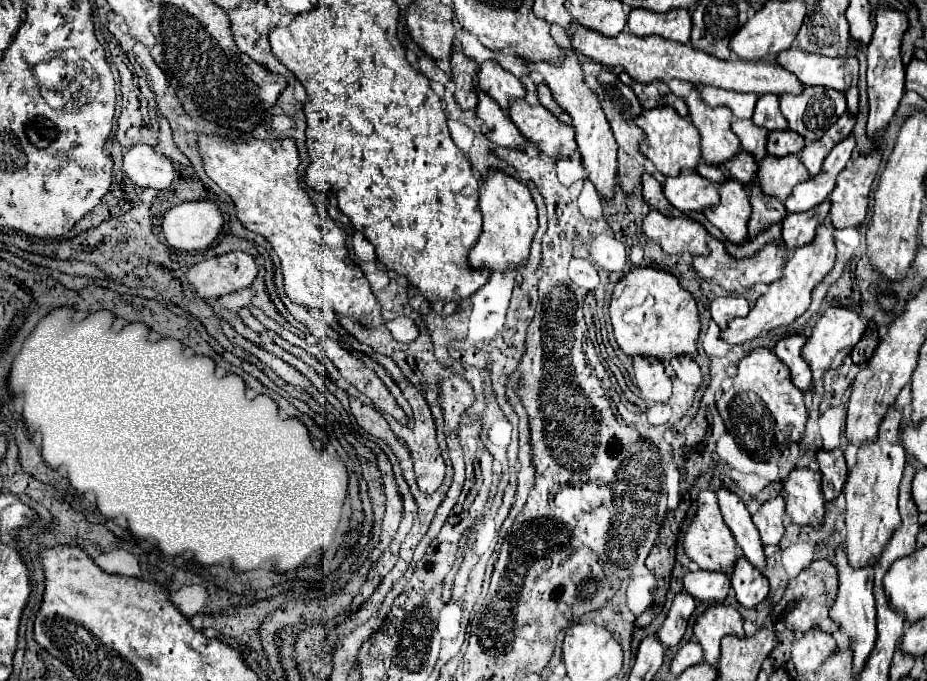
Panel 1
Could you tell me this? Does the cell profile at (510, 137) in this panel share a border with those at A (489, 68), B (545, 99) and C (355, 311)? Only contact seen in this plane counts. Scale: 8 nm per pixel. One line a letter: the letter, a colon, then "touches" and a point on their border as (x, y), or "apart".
A: touches (491, 97)
B: apart
C: apart

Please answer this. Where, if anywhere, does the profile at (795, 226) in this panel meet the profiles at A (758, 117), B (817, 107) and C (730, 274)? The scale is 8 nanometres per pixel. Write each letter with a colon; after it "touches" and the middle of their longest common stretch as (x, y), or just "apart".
A: apart
B: apart
C: touches (786, 246)

